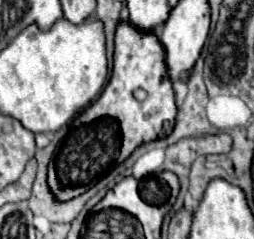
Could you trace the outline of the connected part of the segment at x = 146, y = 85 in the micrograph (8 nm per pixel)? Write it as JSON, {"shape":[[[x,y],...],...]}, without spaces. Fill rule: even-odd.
{"shape":[[[120,23],[116,29],[114,69],[104,93],[88,109],[84,109],[70,125],[70,133],[54,151],[48,165],[48,187],[50,193],[66,203],[88,189],[92,189],[102,177],[106,177],[116,165],[124,163],[136,147],[166,137],[174,129],[176,105],[172,83],[164,69],[164,51],[156,41],[154,33],[140,33],[128,23]],[[168,85],[168,87],[164,87]],[[136,89],[148,93],[148,101],[134,97]],[[116,135],[118,135],[118,157],[116,157]]]}

